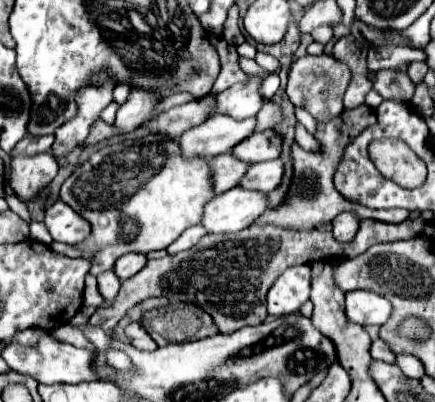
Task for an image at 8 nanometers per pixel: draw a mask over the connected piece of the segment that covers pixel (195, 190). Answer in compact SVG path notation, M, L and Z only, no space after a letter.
M136 130L122 140L94 152L82 166L72 172L70 178L64 180L60 188L60 200L78 210L92 224L92 234L86 242L76 246L53 241L50 248L70 258L90 258L90 274L98 276L100 272L112 270L114 262L128 252L146 254L152 250L168 248L188 226L202 222L202 210L210 198L214 198L214 178L206 158L184 158L178 140L156 132L142 134L142 130Z

